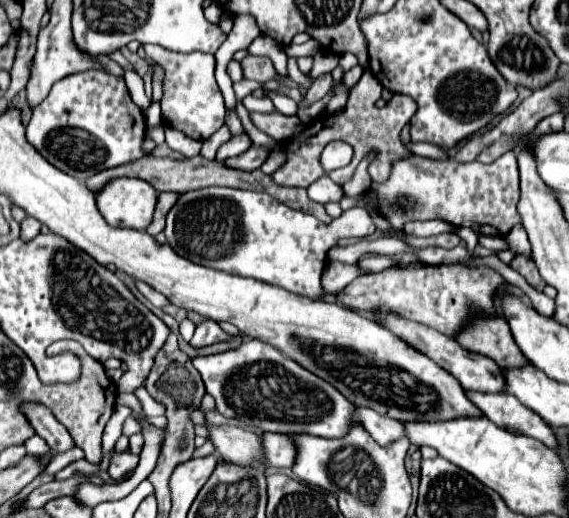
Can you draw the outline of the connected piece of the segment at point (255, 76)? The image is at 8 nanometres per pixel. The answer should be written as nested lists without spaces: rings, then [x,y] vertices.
[[[246,56],[240,64],[242,64],[244,78],[248,78],[248,80],[256,80],[256,82],[280,80],[280,82],[284,82],[284,78],[274,70],[270,58],[264,58],[264,56]]]

